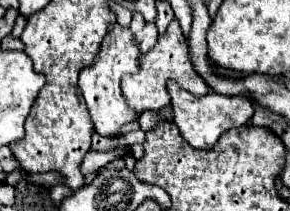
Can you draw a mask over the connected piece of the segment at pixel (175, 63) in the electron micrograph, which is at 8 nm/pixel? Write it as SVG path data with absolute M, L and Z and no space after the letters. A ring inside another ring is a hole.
M174 19L168 27L166 33L160 35L156 47L140 55L140 71L136 75L124 75L122 77L122 93L128 103L128 107L136 113L142 115L144 111L158 111L170 103L170 95L166 91L166 81L178 81L182 89L190 91L192 95L206 95L210 89L206 83L202 83L202 77L194 71L190 59L188 59L188 47L186 47L186 37L182 35L182 29L178 25L178 19Z

